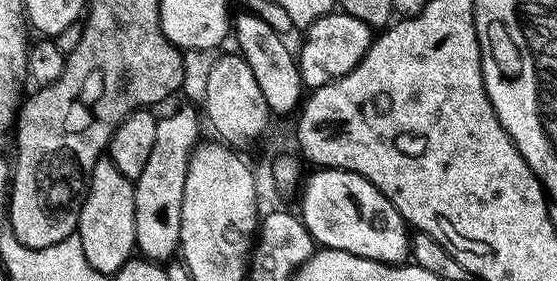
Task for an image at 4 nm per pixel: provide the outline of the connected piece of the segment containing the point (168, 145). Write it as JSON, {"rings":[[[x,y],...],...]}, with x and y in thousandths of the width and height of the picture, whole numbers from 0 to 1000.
{"rings":[[[343,374],[284,427],[276,516],[255,626],[241,637],[241,826],[250,915],[302,940],[318,915],[327,811],[327,683],[343,552],[357,516],[359,434]]]}

